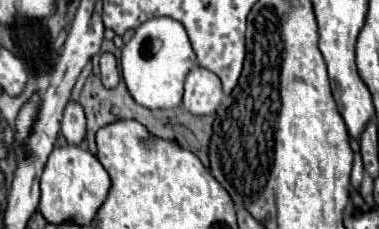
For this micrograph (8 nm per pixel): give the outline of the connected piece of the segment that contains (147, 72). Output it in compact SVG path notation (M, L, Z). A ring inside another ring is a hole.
M155 17L135 29L135 35L121 49L121 75L131 97L149 109L175 109L183 101L183 79L193 67L195 53L181 23Z

